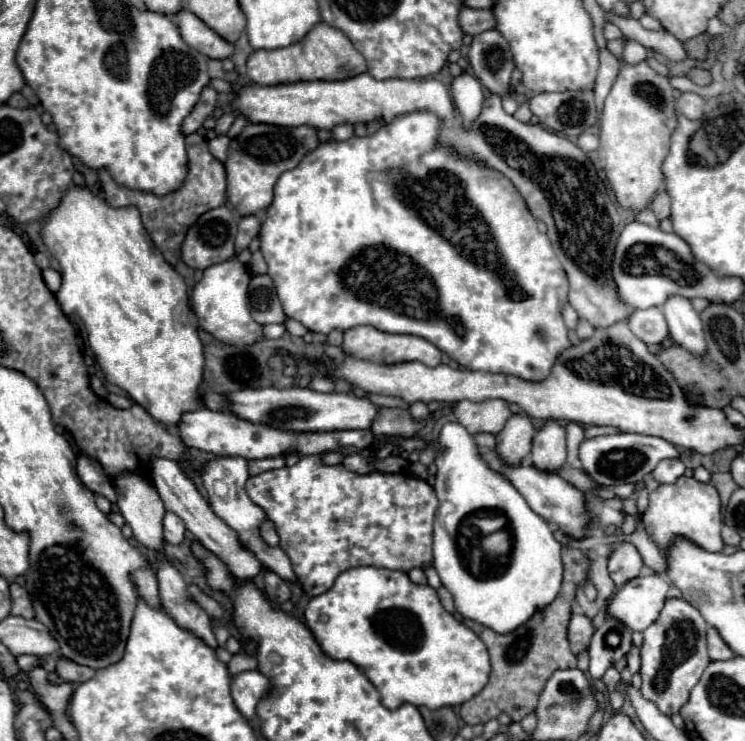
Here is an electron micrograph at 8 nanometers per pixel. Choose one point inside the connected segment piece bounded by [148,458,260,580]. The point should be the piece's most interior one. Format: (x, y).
(181, 496)

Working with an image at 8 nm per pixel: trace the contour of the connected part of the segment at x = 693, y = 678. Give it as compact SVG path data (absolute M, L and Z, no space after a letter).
M682 598L666 600L660 616L644 630L642 652L642 694L654 700L660 712L672 716L678 714L682 704L690 696L690 688L700 680L706 664L710 664L706 652L706 622L700 612Z

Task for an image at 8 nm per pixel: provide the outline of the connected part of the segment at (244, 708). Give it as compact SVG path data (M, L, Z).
M258 670L240 672L232 678L230 690L232 690L234 704L248 720L254 718L256 704L266 694L266 688L270 688L270 682Z

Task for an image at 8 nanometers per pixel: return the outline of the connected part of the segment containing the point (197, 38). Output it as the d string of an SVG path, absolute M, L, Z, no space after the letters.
M182 8L172 16L172 20L176 20L182 40L204 56L224 60L232 54L234 46L226 44L226 40L218 40L218 36L214 36L214 32L210 32L210 28L206 28L206 24L202 24L202 20L198 20L190 10Z

